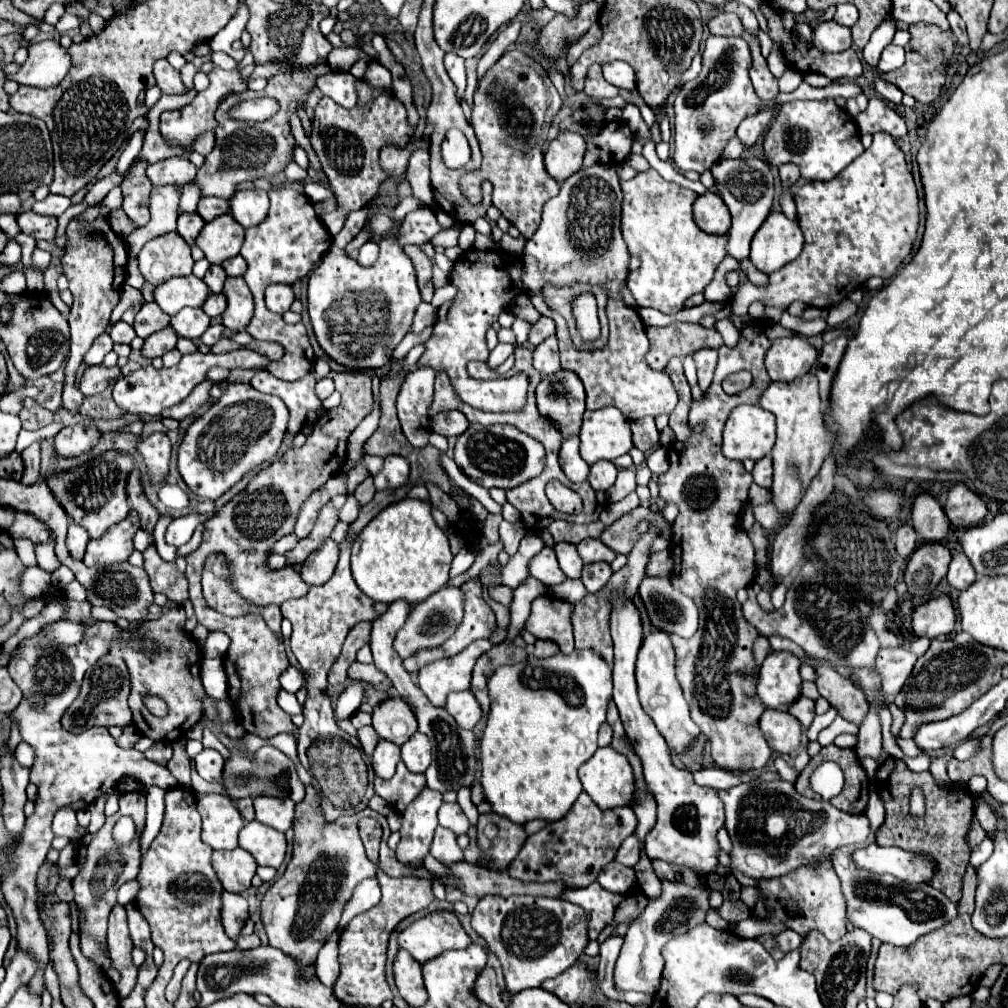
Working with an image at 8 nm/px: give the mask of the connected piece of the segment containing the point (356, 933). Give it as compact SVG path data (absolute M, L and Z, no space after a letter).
M378 870L376 878L382 888L382 900L358 914L340 934L340 976L334 986L336 998L346 1006L380 1006L384 1000L392 998L392 992L388 988L386 976L384 976L384 964L386 964L386 948L388 948L388 936L398 926L398 922L422 908L426 908L432 900L432 884L428 880L413 876L392 878Z

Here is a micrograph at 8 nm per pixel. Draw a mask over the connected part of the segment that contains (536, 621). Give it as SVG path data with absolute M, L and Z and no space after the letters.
M552 594L540 596L532 602L532 614L526 622L526 630L536 638L554 640L564 654L574 650L572 636L572 604Z

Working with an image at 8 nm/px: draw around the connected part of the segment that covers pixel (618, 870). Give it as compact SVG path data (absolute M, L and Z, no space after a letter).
M610 862L608 866L604 866L598 876L598 882L602 888L618 892L618 894L628 894L636 888L634 870L628 866L622 866L618 862Z

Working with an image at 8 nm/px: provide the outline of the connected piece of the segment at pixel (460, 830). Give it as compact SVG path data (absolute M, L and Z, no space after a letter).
M444 802L440 806L440 810L438 810L438 822L440 822L440 826L452 830L458 836L460 834L466 834L468 826L470 826L470 822L468 822L468 818L462 812L462 808L460 808L458 802L454 802L454 804L446 804Z

